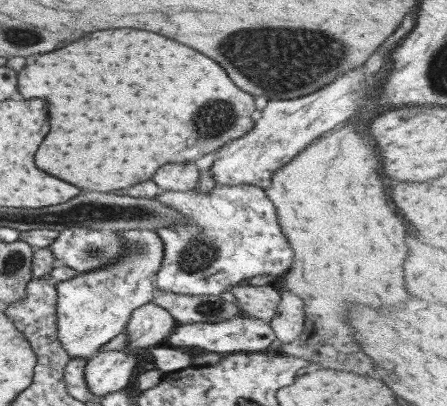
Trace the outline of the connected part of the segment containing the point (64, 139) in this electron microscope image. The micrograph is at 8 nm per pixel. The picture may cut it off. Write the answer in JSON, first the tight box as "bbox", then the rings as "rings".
{"bbox":[17,28,256,192],"rings":[[[131,28],[91,32],[65,48],[41,54],[17,74],[17,90],[23,100],[41,98],[49,108],[49,132],[37,148],[35,166],[77,188],[97,192],[129,188],[151,178],[167,162],[194,162],[216,151],[253,128],[250,115],[256,110],[255,97],[235,88],[211,58],[159,34]]]}

